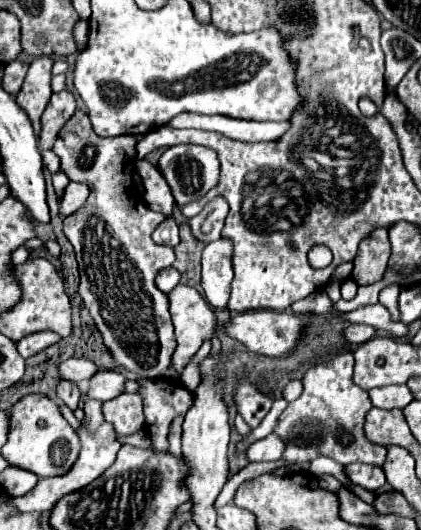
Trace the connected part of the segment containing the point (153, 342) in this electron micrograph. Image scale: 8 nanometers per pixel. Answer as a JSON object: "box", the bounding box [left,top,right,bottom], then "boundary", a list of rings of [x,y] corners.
{"box":[56,111,176,379],"boundary":[[[76,111],[68,123],[70,129],[62,129],[56,137],[58,141],[56,155],[60,157],[62,171],[68,175],[68,179],[86,183],[92,191],[84,207],[64,217],[64,235],[72,243],[80,267],[78,293],[84,305],[88,307],[90,315],[94,317],[94,323],[102,333],[104,345],[112,351],[118,365],[140,377],[150,377],[150,379],[164,377],[172,353],[176,349],[176,337],[168,311],[168,295],[156,287],[154,279],[162,269],[174,263],[174,249],[166,245],[156,245],[152,241],[152,231],[164,221],[164,213],[150,211],[138,191],[138,185],[134,185],[132,181],[134,161],[136,161],[136,137],[102,139],[94,133],[88,115],[82,111]]]}

